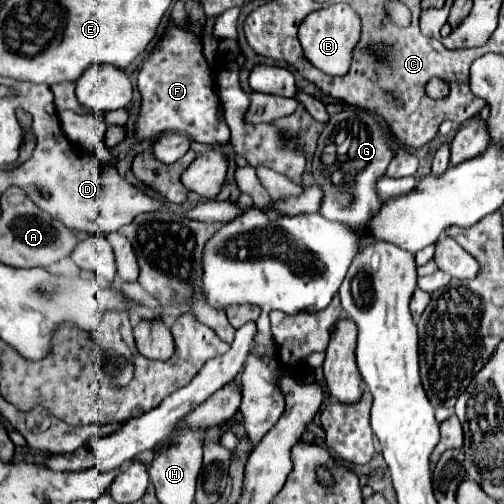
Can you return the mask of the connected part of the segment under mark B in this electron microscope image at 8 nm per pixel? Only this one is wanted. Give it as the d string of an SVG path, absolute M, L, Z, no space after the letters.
M343 3L309 13L299 27L299 41L303 45L305 57L311 61L311 65L315 65L319 71L327 75L333 75L333 77L345 75L351 65L351 51L359 41L359 25L361 23L357 13Z

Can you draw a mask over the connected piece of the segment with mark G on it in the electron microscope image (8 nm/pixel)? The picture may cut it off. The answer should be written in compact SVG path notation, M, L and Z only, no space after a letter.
M339 111L331 117L331 121L325 125L319 143L317 143L317 151L313 157L313 179L315 183L323 189L323 201L319 207L319 213L327 219L333 221L343 221L345 225L351 225L353 229L361 229L363 225L367 225L369 217L373 217L383 201L377 195L377 181L385 175L387 165L391 163L391 159L395 157L395 135L391 133L391 129L383 127L373 113L369 111Z

